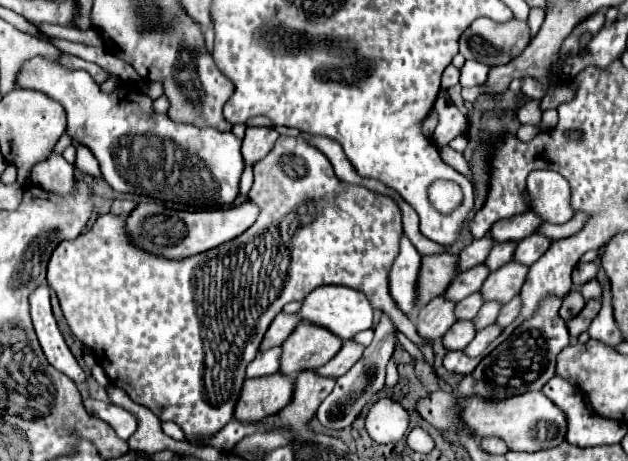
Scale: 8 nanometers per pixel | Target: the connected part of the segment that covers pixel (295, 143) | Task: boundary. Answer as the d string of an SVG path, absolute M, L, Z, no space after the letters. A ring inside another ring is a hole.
M303 137L277 141L275 147L253 165L253 171L255 183L249 191L249 199L261 207L261 215L255 225L225 245L187 259L167 259L131 241L125 229L127 215L105 213L97 217L89 233L73 241L63 241L51 255L47 267L47 283L55 289L73 335L95 353L93 357L109 381L123 389L135 403L151 409L161 421L177 423L189 441L209 437L233 419L247 379L245 369L255 359L263 333L269 329L273 317L283 305L303 301L321 285L347 285L363 291L373 309L391 313L395 325L399 325L399 331L409 341L419 347L433 345L433 341L417 333L411 319L395 309L395 301L391 301L387 293L387 269L391 269L395 253L399 253L399 233L403 233L401 213L393 199L377 197L377 193L369 189L339 181L329 159ZM259 243L263 249L257 249Z

